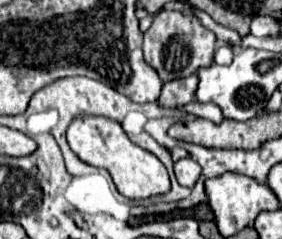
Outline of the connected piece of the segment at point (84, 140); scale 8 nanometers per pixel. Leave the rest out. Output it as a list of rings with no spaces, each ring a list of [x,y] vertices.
[[[96,115],[76,117],[68,127],[68,143],[82,161],[88,161],[94,167],[108,169],[108,173],[112,175],[112,179],[116,183],[116,189],[124,197],[146,199],[146,197],[170,191],[168,171],[162,165],[162,161],[156,155],[152,155],[150,151],[132,143],[118,121],[112,121],[106,117],[96,117]]]

